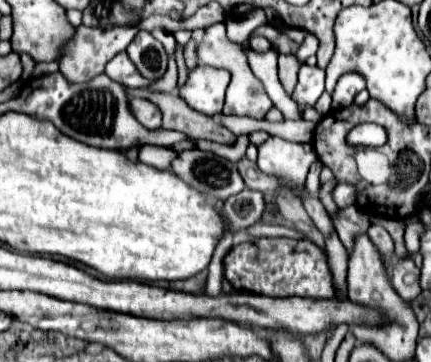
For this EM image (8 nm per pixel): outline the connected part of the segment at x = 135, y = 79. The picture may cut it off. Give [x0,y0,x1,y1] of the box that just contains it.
[105,53,155,87]

